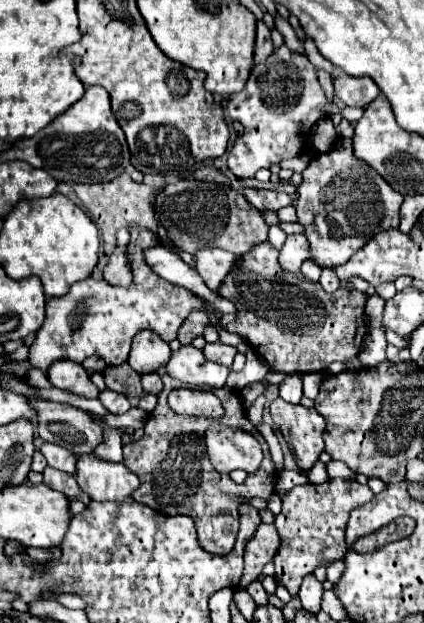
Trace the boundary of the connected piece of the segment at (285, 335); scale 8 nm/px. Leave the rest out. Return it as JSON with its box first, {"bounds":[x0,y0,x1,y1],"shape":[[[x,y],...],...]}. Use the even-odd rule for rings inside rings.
{"bounds":[219,241,367,373],"shape":[[[269,241],[239,257],[237,269],[219,287],[219,295],[225,295],[237,309],[237,319],[227,325],[227,331],[249,341],[267,365],[281,373],[323,371],[333,361],[353,359],[365,337],[359,327],[367,327],[367,295],[343,287],[335,293],[325,293],[319,283],[281,271],[277,257],[279,253]],[[305,299],[315,299],[317,305],[307,305],[303,303]]]}

